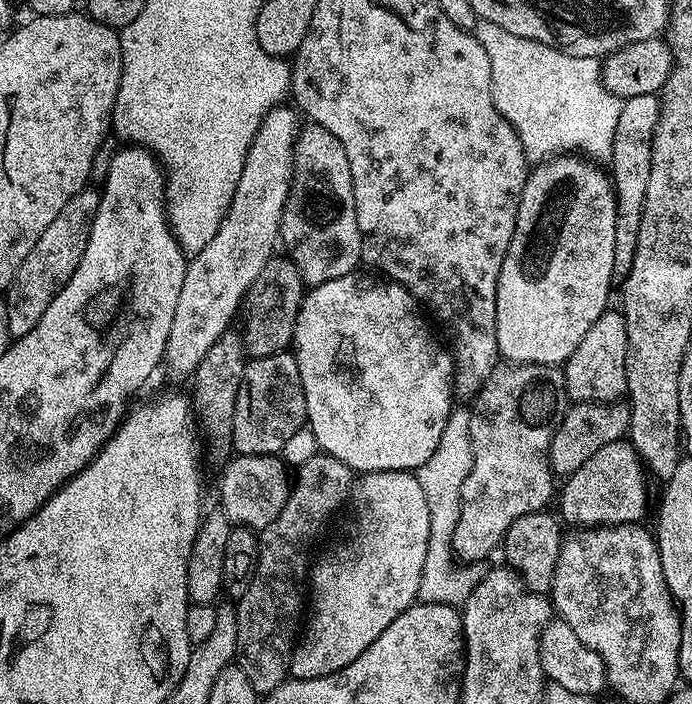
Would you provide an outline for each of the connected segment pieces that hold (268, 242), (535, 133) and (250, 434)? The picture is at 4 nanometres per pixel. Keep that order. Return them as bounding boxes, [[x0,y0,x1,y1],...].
[[163,107,302,377],[474,19,621,162],[232,350,308,456]]

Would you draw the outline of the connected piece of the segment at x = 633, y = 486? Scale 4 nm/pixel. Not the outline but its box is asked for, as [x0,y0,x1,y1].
[558,439,648,526]

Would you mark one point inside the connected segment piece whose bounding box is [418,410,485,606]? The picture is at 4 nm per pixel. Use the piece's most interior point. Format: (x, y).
(441, 476)

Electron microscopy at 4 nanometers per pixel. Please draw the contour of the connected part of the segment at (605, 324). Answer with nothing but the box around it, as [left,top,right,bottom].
[562,310,628,404]

